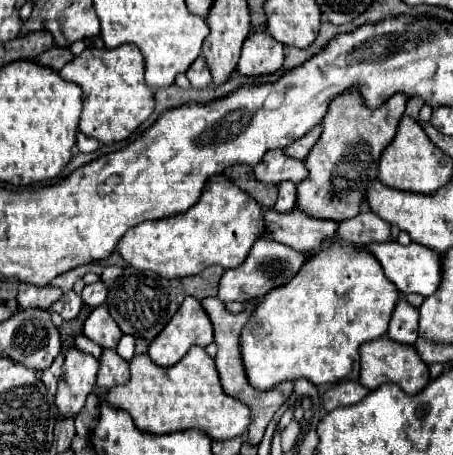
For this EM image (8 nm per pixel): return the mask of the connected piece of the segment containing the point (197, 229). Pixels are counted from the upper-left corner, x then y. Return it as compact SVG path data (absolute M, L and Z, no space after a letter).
M211 176L201 192L197 204L185 214L143 222L119 240L117 252L125 262L139 270L159 272L167 278L183 278L199 274L203 268L219 264L223 268L237 268L251 250L251 244L263 230L263 208L245 192L239 192L225 176Z

